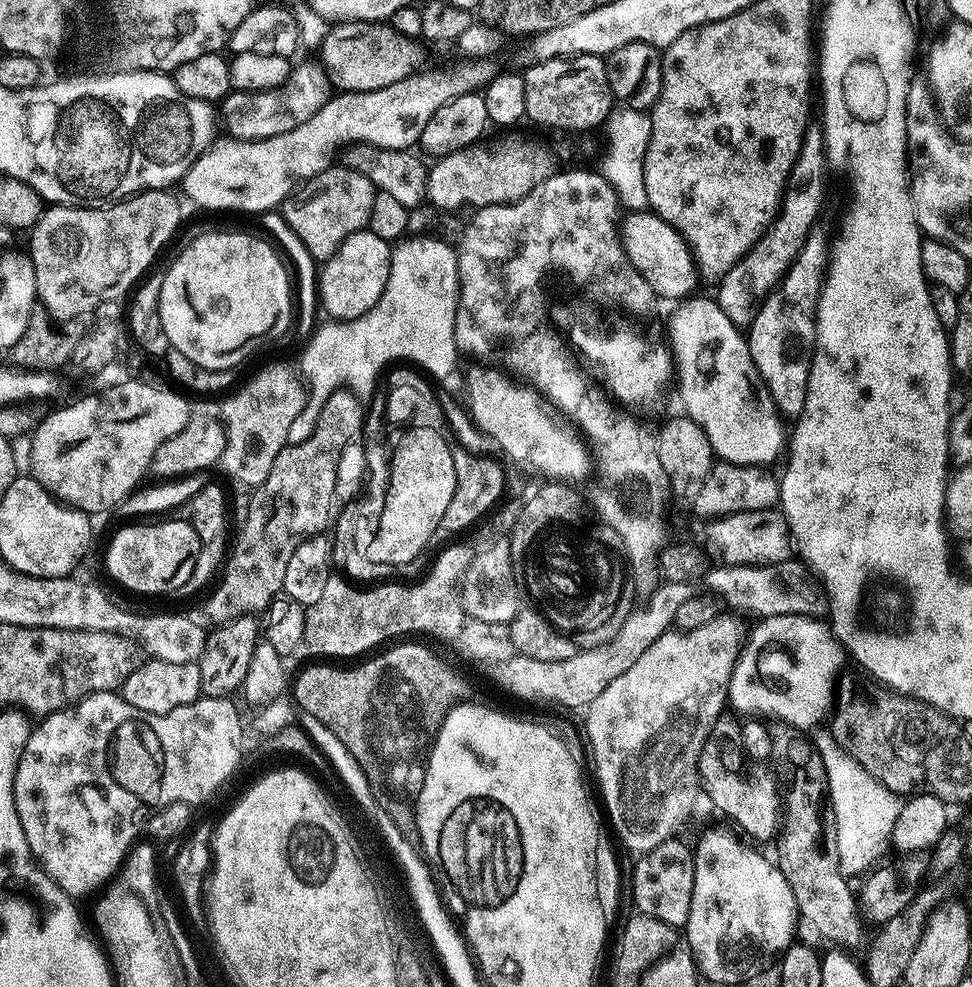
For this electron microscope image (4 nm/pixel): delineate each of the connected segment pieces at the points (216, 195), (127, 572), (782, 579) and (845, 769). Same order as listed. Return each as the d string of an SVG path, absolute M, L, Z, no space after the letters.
M492 58L463 59L445 68L429 67L378 90L341 91L333 95L318 114L306 118L302 126L294 126L294 130L286 130L286 134L274 134L274 138L217 139L184 175L184 192L198 207L212 212L268 212L271 208L272 211L279 209L301 182L322 174L322 170L330 166L328 159L339 148L369 144L379 148L411 149L419 145L422 130L426 130L426 122L434 118L438 106L446 106L446 102L462 94L480 92L495 78L498 65Z
M160 518L157 524L128 522L112 536L108 544L108 572L124 588L144 596L176 594L183 583L194 574L202 541L187 520Z
M793 558L783 560L777 564L733 564L731 566L720 566L709 571L706 584L712 588L724 590L722 600L729 609L737 610L739 613L758 612L759 617L785 616L816 616L826 608L826 592L816 585L817 577L810 571L809 565L803 559Z
M817 731L814 743L828 779L828 799L832 801L832 813L836 819L840 869L845 876L855 878L859 872L867 873L876 864L874 862L880 856L876 848L888 848L891 845L891 832L894 830L894 822L898 819L902 800L897 793L874 779L847 749L832 737L831 731Z

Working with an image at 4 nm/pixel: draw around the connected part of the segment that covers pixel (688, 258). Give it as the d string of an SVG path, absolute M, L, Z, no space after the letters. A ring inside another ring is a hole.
M651 210L642 212L629 211L628 217L623 217L620 231L620 244L626 250L630 262L650 282L650 286L656 291L657 297L664 296L671 302L679 302L693 295L698 273L695 261L688 249L688 244L662 217L657 216Z

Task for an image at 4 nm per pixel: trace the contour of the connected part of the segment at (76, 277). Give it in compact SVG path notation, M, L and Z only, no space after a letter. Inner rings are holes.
M145 190L138 192L134 196L128 197L126 200L117 200L116 203L99 208L71 208L65 204L54 204L45 207L41 211L38 222L33 224L30 229L32 241L29 242L27 251L30 253L32 264L34 268L34 278L37 279L36 294L39 303L42 305L43 311L47 312L49 316L55 318L60 322L72 322L77 318L76 316L84 316L87 312L92 312L99 306L103 300L112 300L116 296L116 292L120 296L127 297L129 293L140 284L142 277L153 267L152 263L156 260L156 255L163 250L168 244L168 239L176 232L176 227L180 224L180 204L172 197L173 193L168 190Z

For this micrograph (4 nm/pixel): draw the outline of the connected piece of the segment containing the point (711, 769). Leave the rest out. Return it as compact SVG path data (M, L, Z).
M725 714L717 720L704 744L700 755L700 787L718 811L740 823L746 831L753 832L758 839L771 841L778 832L778 784L763 763L745 757L740 737L741 721L731 720L730 716Z

